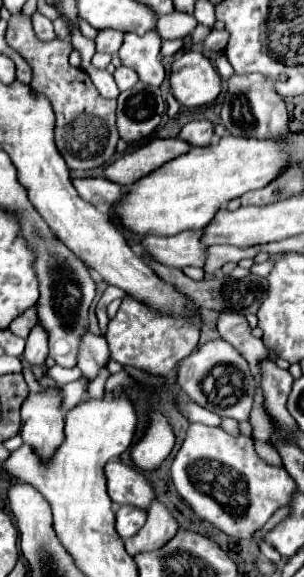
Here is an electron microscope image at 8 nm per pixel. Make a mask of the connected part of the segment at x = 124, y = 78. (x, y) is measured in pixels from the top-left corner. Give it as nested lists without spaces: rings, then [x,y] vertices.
[[[117,67],[115,69],[115,73],[113,73],[113,77],[115,77],[115,83],[117,83],[117,87],[119,87],[119,91],[125,91],[125,89],[129,89],[129,87],[133,87],[137,81],[139,81],[139,77],[137,77],[137,73],[133,71],[133,69],[129,69],[129,67]]]

